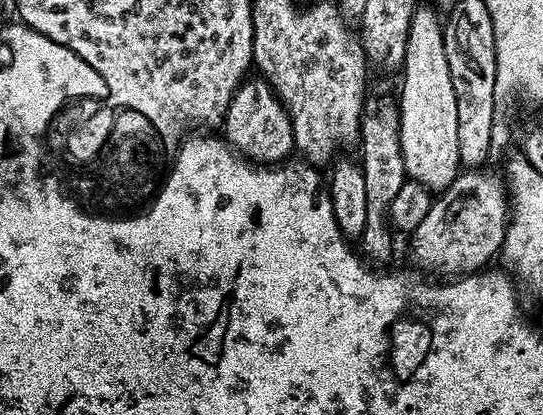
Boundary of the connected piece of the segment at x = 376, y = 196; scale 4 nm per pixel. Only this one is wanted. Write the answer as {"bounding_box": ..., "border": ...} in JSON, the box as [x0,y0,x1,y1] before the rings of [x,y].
{"bounding_box":[356,95,408,267],"border":[[[373,95],[365,98],[362,106],[361,145],[360,164],[364,171],[364,196],[368,198],[368,223],[357,242],[356,249],[362,260],[371,266],[386,267],[389,266],[386,264],[394,257],[395,237],[388,224],[388,214],[392,207],[392,199],[396,199],[400,187],[404,187],[404,183],[408,180],[404,167],[404,155],[400,151],[398,106],[393,100],[381,101],[380,98],[373,97]]]}

